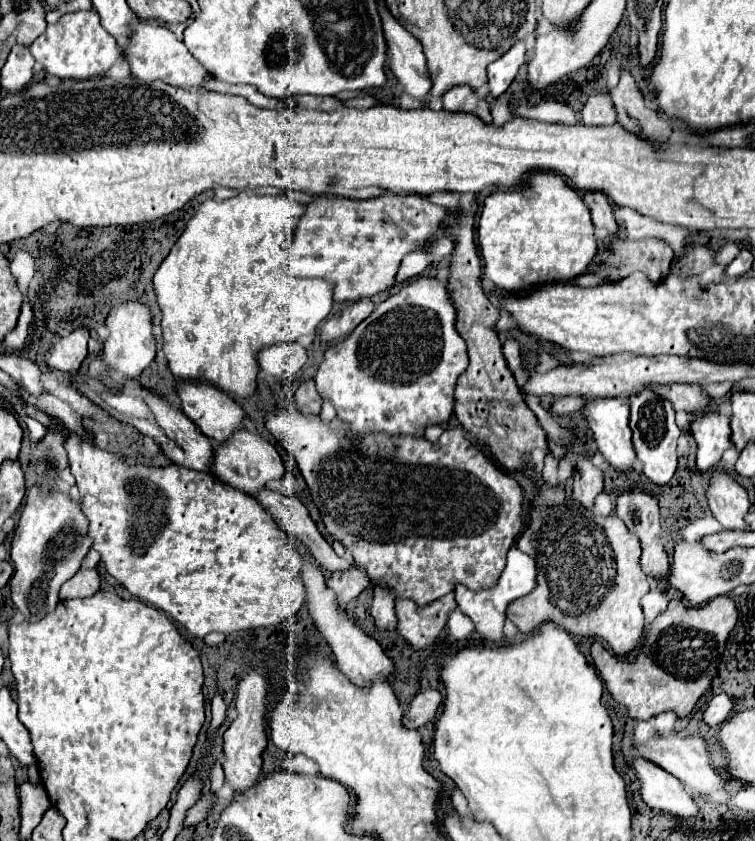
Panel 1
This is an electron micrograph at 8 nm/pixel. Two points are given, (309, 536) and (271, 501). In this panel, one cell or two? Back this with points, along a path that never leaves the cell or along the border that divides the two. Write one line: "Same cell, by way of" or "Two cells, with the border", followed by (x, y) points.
Same cell, by way of (289, 522)

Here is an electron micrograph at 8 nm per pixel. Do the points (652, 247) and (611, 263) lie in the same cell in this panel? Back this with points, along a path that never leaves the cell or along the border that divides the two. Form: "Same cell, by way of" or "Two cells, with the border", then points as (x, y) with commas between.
Same cell, by way of (630, 251)

